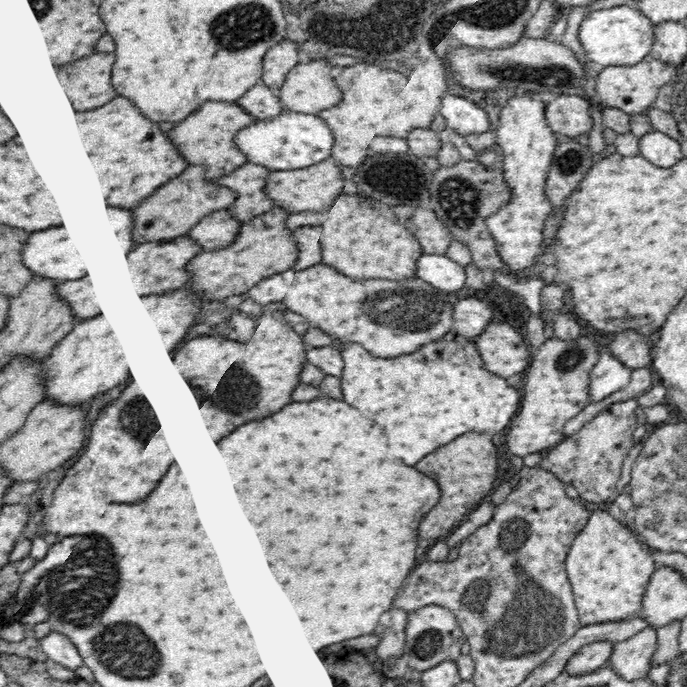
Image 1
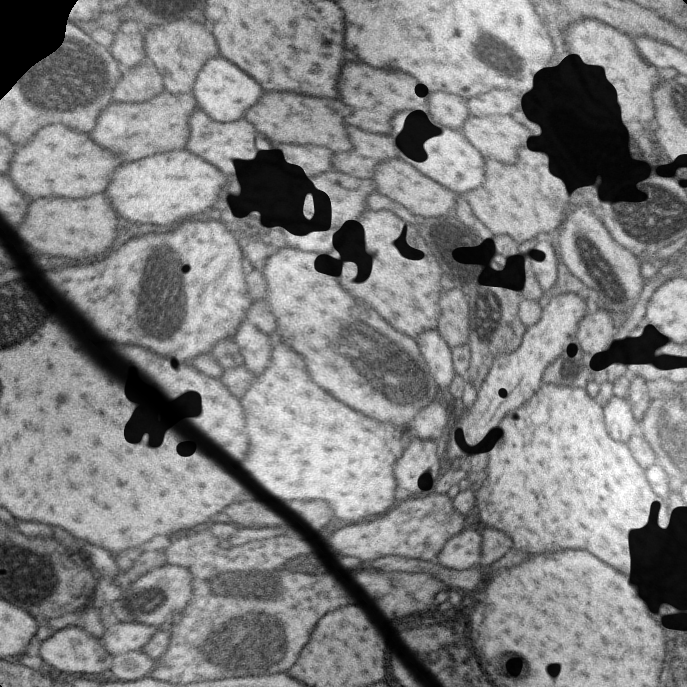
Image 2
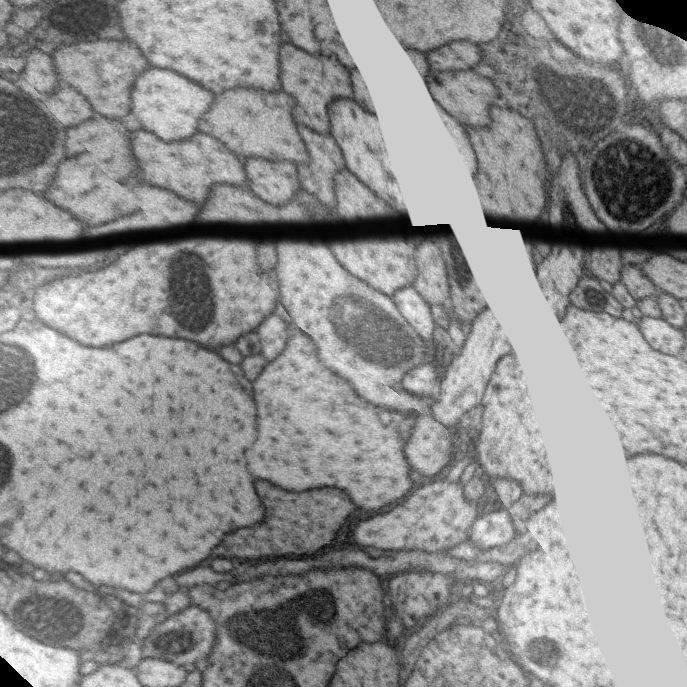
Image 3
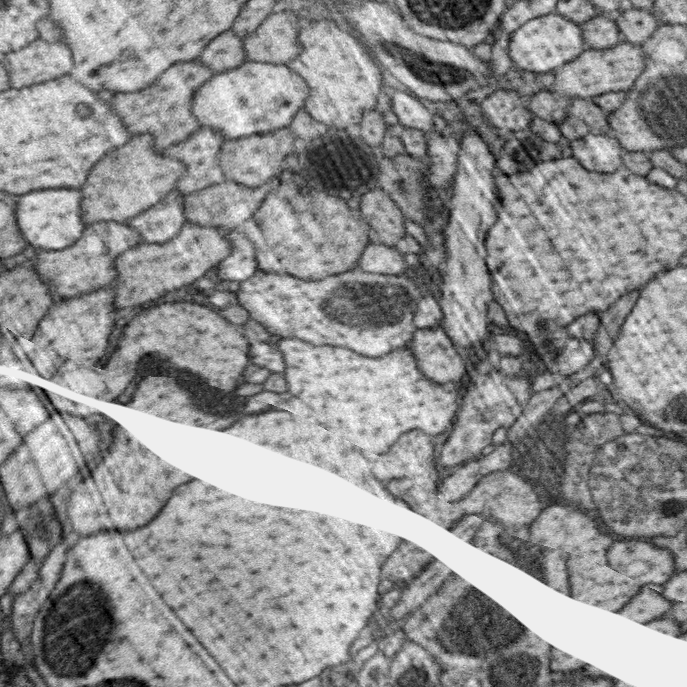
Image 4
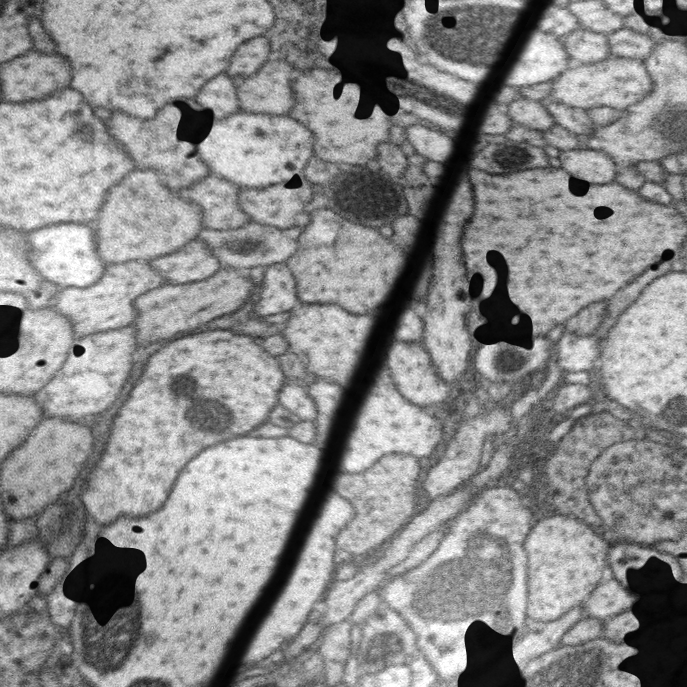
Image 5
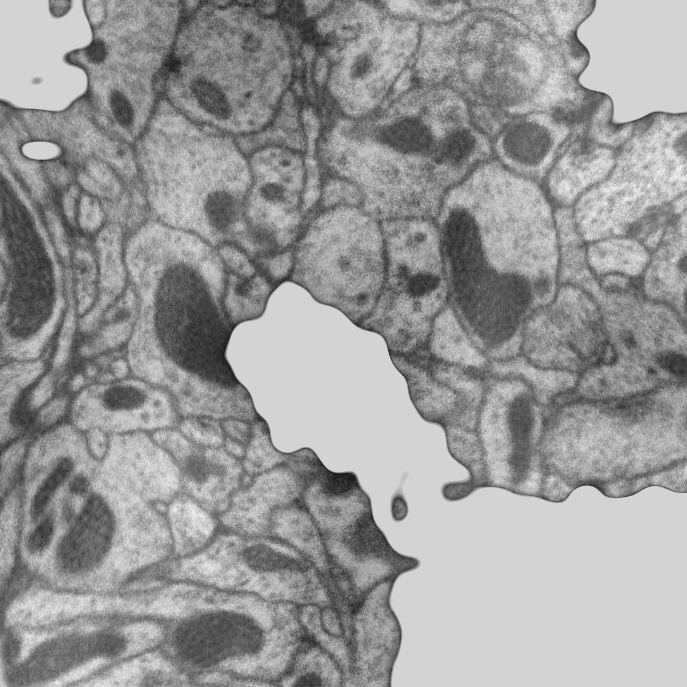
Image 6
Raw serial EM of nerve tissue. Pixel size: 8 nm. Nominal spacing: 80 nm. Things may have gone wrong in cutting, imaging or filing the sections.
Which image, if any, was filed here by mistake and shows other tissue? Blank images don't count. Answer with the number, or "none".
6

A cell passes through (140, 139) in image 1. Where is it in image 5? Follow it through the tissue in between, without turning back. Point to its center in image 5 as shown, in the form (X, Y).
(25, 164)

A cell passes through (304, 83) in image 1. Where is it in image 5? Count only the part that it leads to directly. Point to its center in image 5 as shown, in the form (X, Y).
(272, 92)

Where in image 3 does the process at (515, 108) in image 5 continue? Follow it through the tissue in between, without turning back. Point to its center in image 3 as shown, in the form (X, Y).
(638, 287)

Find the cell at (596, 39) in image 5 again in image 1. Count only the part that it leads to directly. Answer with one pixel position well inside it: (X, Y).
(674, 38)

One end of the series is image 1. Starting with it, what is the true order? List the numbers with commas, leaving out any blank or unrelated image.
1, 2, 3, 4, 5

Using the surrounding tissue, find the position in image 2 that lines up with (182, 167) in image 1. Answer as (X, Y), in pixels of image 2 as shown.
(343, 103)

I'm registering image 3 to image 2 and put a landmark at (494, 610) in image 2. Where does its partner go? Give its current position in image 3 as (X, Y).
(520, 600)

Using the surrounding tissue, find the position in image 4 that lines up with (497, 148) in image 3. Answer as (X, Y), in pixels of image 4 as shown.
(327, 62)

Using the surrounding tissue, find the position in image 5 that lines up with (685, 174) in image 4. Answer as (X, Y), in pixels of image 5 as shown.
(686, 189)

